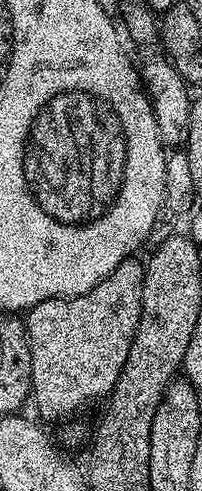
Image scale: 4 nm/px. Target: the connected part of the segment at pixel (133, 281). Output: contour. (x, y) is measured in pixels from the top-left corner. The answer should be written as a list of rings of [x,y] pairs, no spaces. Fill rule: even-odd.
[[[131,258],[120,262],[120,266],[116,266],[116,270],[112,270],[112,274],[105,276],[92,290],[88,290],[88,294],[72,296],[68,300],[45,300],[25,313],[26,341],[30,347],[32,404],[34,400],[43,421],[65,421],[70,418],[65,416],[80,411],[85,404],[109,397],[110,391],[116,386],[116,378],[120,378],[120,370],[124,370],[124,362],[128,362],[128,350],[140,322],[145,273],[143,261]]]

